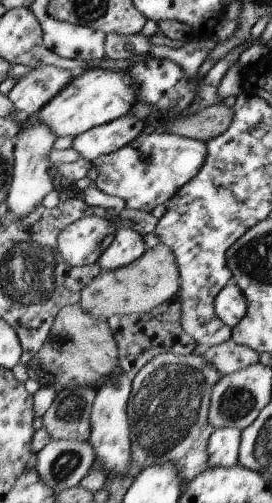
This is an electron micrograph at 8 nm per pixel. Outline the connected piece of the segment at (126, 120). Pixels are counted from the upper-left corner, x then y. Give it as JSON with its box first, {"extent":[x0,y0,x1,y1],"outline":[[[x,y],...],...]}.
{"extent":[72,114,142,163],"outline":[[[124,114],[111,122],[78,134],[72,140],[72,148],[78,158],[93,163],[98,156],[104,156],[119,150],[122,146],[132,142],[141,134],[142,122],[132,116]]]}

